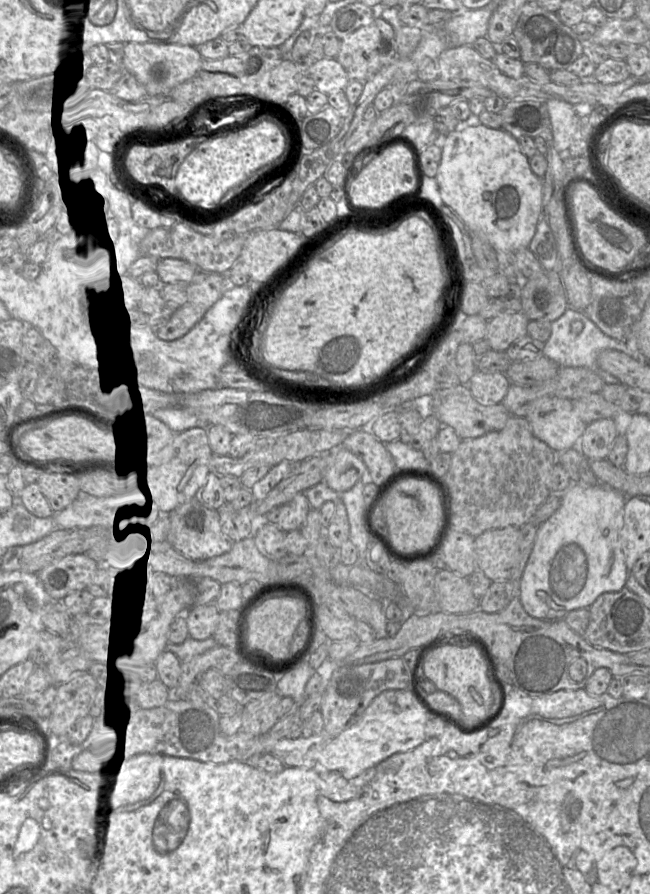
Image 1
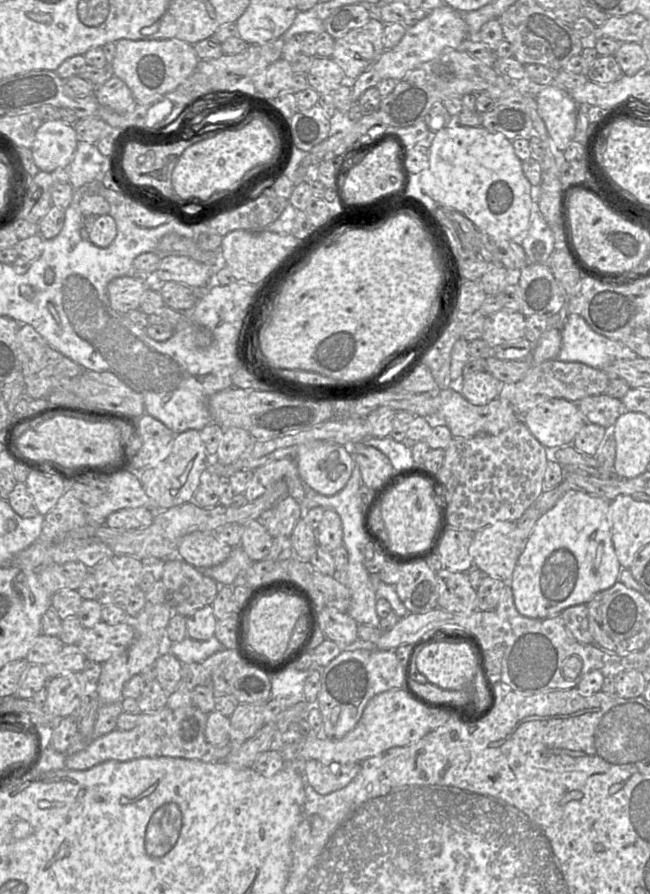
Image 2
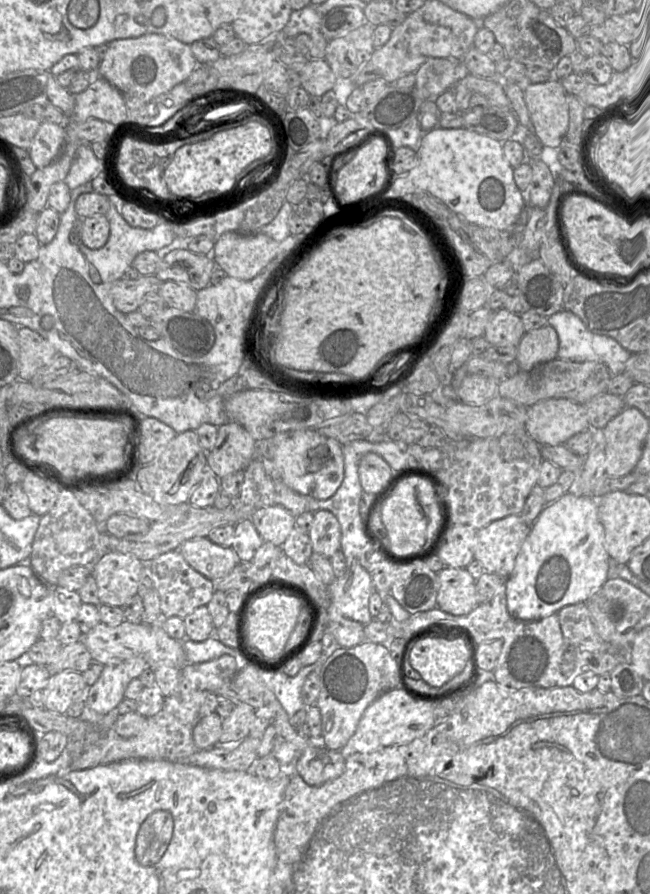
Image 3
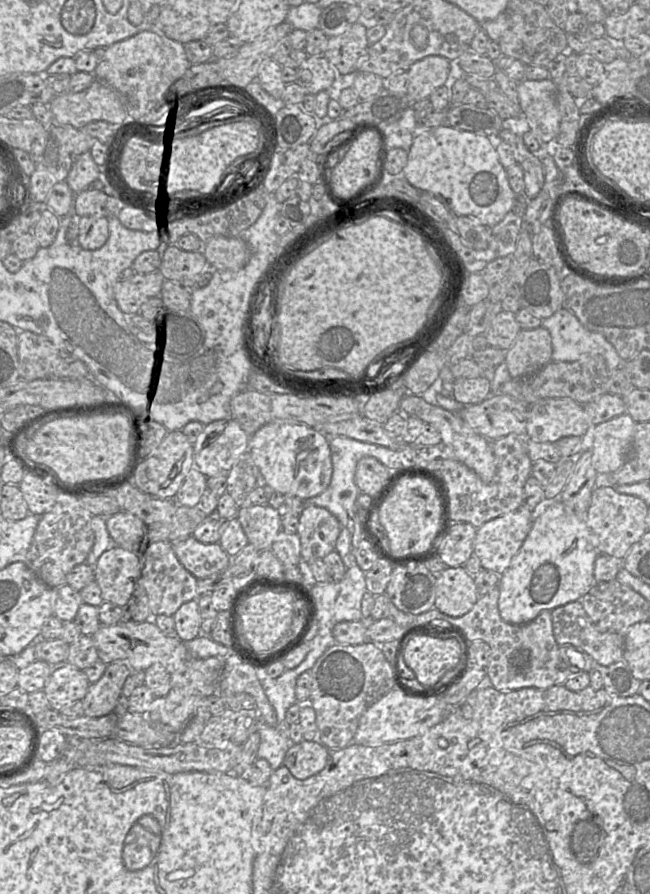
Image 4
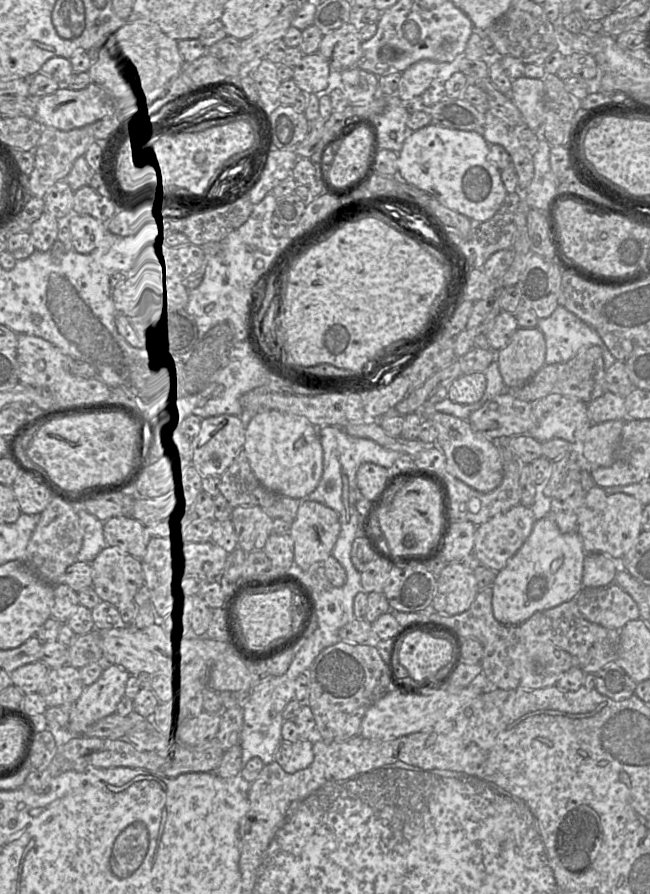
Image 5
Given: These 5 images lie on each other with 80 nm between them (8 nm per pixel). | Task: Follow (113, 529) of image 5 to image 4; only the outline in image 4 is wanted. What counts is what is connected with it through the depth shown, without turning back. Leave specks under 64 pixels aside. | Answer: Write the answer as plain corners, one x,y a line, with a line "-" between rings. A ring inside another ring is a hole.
118,511
106,518
106,527
113,545
137,552
141,557
150,544
149,527
133,514

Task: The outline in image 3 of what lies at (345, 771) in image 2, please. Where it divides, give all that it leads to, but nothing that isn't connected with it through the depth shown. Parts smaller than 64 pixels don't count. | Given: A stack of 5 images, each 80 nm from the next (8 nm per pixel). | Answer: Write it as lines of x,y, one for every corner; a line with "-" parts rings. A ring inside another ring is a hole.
312,745
300,754
296,770
307,784
320,786
343,773
345,758
339,750

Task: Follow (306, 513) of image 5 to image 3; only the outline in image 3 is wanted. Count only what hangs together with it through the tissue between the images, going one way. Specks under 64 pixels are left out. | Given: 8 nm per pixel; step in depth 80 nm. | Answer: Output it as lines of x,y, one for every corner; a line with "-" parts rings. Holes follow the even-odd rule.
328,510
314,512
309,537
313,553
330,558
340,549
341,527
336,516

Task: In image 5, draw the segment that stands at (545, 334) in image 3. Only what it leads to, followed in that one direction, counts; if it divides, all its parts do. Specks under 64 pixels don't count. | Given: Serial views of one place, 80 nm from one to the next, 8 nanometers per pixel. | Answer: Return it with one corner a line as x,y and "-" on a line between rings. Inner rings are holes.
518,328
509,343
496,352
496,361
507,388
518,388
529,381
545,362
546,343
536,328

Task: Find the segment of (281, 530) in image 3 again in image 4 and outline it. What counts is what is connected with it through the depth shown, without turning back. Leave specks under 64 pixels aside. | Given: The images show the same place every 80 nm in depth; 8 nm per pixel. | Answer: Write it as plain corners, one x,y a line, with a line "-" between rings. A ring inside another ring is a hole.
270,506
239,508
236,519
256,550
271,549
281,532
281,515

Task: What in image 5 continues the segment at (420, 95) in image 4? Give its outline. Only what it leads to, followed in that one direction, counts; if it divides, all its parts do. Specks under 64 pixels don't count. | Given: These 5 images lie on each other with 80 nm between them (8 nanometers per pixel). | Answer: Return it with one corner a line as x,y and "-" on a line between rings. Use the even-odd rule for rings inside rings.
420,60
412,64
401,74
397,96
407,101
421,96
437,78
440,71
439,63
432,60

